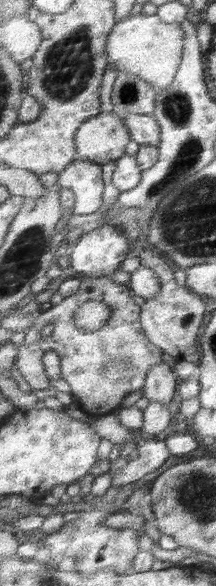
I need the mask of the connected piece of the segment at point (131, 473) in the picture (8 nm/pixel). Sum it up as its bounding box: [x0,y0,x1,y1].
[114,436,172,488]

